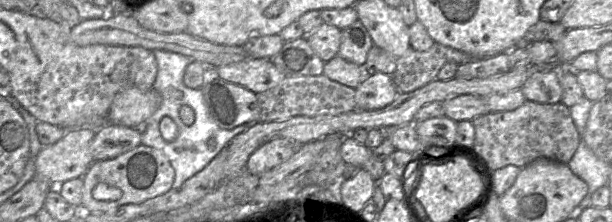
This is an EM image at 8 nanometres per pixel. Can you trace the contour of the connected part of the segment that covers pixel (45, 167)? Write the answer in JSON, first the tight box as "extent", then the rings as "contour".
{"extent":[35,128,95,186],"contour":[[[92,128],[69,129],[60,140],[42,147],[35,159],[36,178],[58,186],[67,180],[83,177],[93,163],[90,144],[95,131]]]}

